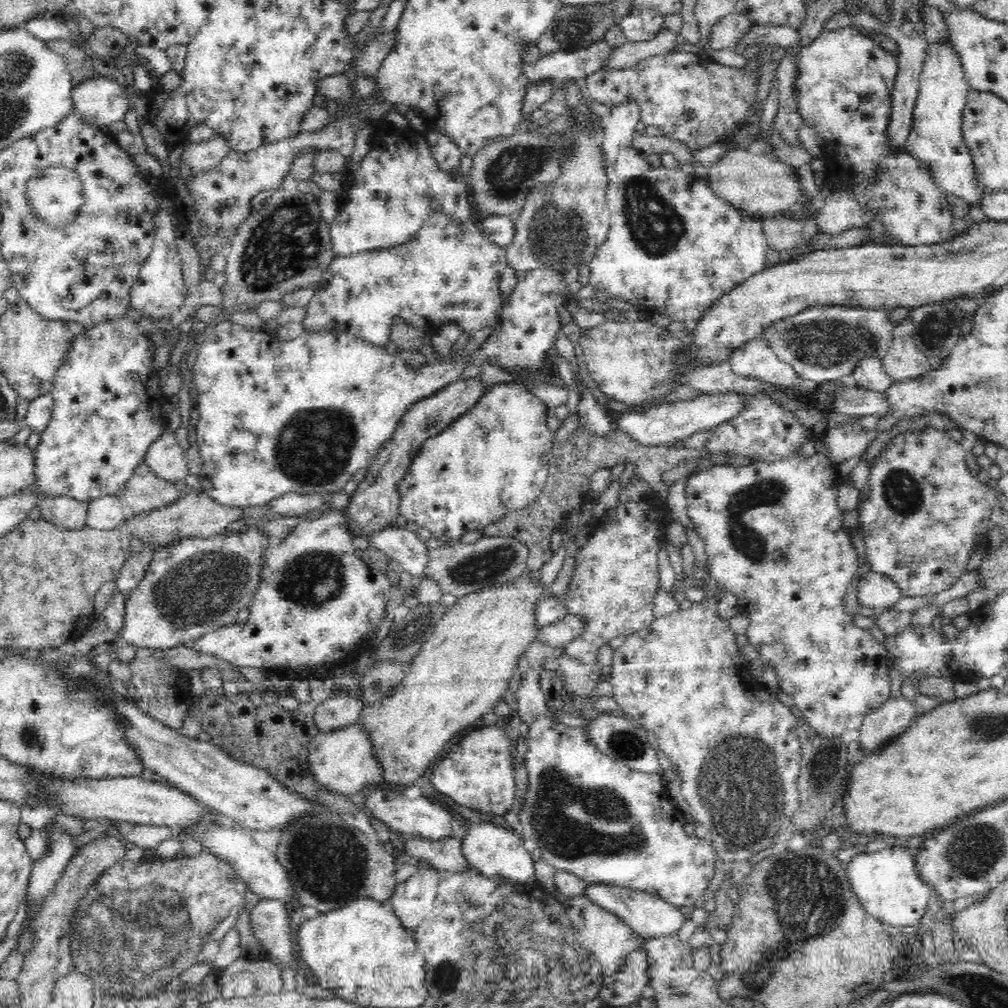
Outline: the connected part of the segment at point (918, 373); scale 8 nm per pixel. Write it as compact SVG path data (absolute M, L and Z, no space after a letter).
M908 318L902 321L902 326L894 329L891 349L882 359L884 370L894 383L917 379L932 369L932 360L914 345L912 326Z

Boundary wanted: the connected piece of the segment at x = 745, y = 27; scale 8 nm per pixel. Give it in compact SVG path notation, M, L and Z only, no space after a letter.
M736 10L732 14L727 14L720 18L708 32L707 48L712 50L722 50L722 48L734 49L743 36L748 34L755 23L751 21L744 11Z

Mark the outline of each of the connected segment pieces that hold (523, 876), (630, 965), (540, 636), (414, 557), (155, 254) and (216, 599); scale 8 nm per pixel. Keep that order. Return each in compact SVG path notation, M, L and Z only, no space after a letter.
M494 824L469 825L462 841L462 850L471 866L492 879L506 879L512 884L538 881L534 857L524 848L524 838L514 830L504 830Z
M639 948L625 958L622 970L614 973L612 976L604 976L604 984L600 988L598 998L608 1007L634 1006L638 1003L640 996L644 996L647 993L648 980L646 953L642 948Z
M580 615L562 616L550 624L544 624L536 630L537 640L550 650L561 648L568 644L574 636L582 632L582 617Z
M401 523L374 530L364 536L370 547L378 548L390 558L397 560L401 569L414 576L425 572L429 559L426 540L416 532L404 528Z
M170 198L160 199L160 210L154 214L155 238L150 255L139 270L138 280L132 287L131 311L152 319L168 318L176 313L186 301L188 287L183 277L183 262L178 253L178 216L172 212L176 204Z
M250 526L246 532L240 534L226 532L213 537L186 537L172 540L166 545L161 545L156 551L150 566L146 569L146 574L142 576L142 580L139 580L138 584L127 593L122 626L120 626L118 630L121 642L132 644L137 648L154 649L172 649L179 647L179 645L184 645L184 642L188 642L188 646L191 646L191 643L193 643L198 636L214 632L220 627L234 623L238 611L242 607L247 606L252 598L254 598L254 592L256 592L256 588L258 588L258 560L259 557L262 556L262 550L266 548L269 541L271 541L271 539L264 535L258 527Z

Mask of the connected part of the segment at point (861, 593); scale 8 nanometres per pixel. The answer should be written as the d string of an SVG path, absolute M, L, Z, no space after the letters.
M870 570L859 578L857 600L861 607L888 609L902 597L898 583L887 574Z

